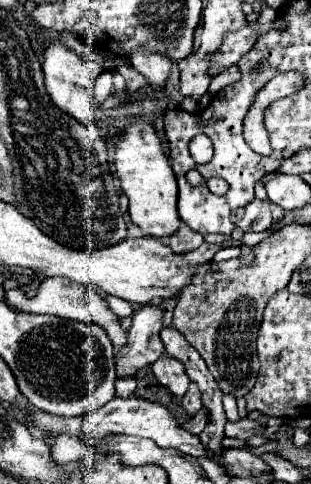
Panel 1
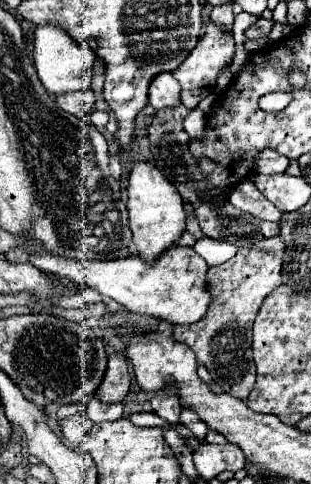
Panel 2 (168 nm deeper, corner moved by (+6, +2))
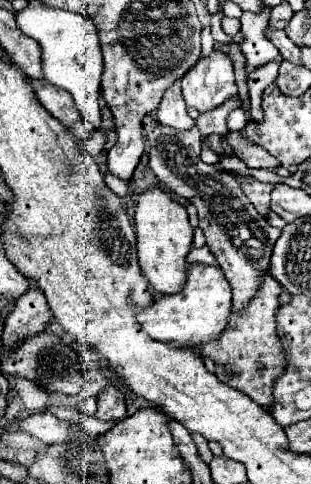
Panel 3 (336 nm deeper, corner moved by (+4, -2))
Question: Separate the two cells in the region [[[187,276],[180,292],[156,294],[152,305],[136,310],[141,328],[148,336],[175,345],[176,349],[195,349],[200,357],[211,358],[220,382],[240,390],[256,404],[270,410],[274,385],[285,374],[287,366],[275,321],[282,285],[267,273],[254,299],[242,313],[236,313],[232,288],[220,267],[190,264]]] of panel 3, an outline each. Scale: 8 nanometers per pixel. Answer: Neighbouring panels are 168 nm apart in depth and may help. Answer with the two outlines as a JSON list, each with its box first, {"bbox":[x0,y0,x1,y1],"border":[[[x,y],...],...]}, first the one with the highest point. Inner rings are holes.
[{"bbox":[136,264,233,349],"border":[[[190,264],[187,267],[188,279],[178,293],[155,295],[152,305],[136,310],[136,318],[148,336],[175,348],[199,349],[199,346],[219,340],[221,333],[228,328],[229,317],[233,312],[232,288],[220,267]]]},{"bbox":[197,273,287,410],"border":[[[267,273],[263,277],[258,293],[250,304],[243,308],[243,312],[236,313],[233,310],[228,328],[221,333],[220,339],[202,344],[197,350],[200,357],[211,358],[214,361],[215,376],[220,382],[240,390],[256,404],[269,410],[273,405],[274,385],[285,374],[287,366],[275,321],[282,291],[282,285]]]}]

